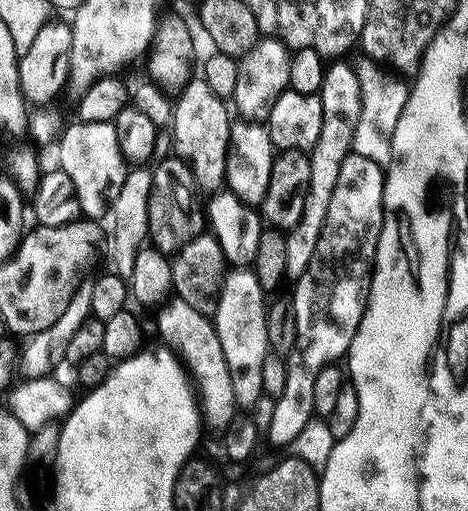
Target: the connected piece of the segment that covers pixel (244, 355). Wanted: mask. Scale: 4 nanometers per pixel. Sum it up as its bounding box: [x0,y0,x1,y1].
[214,270,270,410]

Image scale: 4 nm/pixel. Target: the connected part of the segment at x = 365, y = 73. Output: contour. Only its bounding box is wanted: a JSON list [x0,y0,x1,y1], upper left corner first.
[352,59,410,166]

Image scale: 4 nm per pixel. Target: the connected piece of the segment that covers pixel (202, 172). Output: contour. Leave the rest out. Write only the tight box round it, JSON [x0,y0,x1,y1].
[173,80,232,189]

